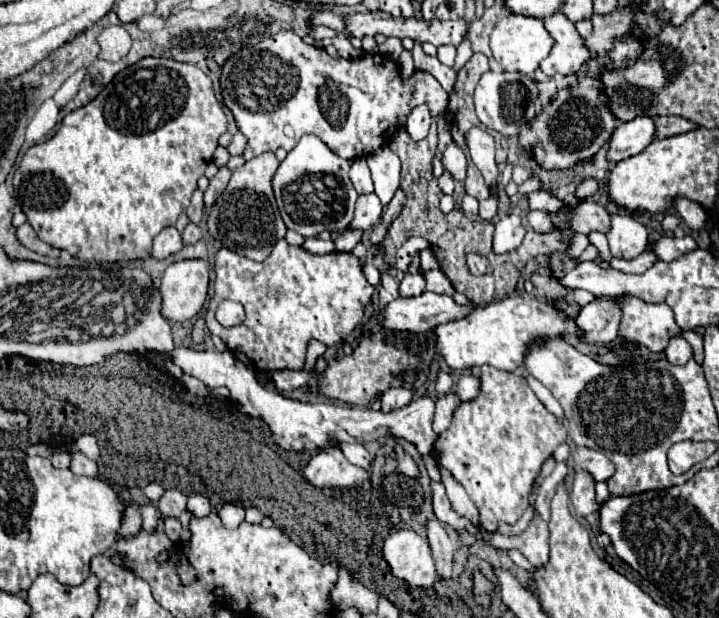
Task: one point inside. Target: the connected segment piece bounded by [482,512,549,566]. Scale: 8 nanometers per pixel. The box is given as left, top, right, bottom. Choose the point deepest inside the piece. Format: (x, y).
(532, 542)

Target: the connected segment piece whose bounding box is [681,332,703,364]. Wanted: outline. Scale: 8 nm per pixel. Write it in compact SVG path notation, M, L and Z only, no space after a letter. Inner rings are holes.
M681 332L681 336L691 344L693 348L693 358L697 364L703 362L703 338L697 332Z

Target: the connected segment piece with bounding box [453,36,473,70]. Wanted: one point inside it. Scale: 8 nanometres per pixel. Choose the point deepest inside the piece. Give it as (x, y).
(464, 52)

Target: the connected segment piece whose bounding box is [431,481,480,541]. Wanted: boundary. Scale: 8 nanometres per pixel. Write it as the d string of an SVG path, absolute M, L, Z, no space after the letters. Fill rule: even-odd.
M431 481L431 490L431 505L437 519L455 527L457 530L465 528L471 534L475 534L477 541L480 541L477 527L473 526L467 518L460 516L452 510L443 483L441 481Z

